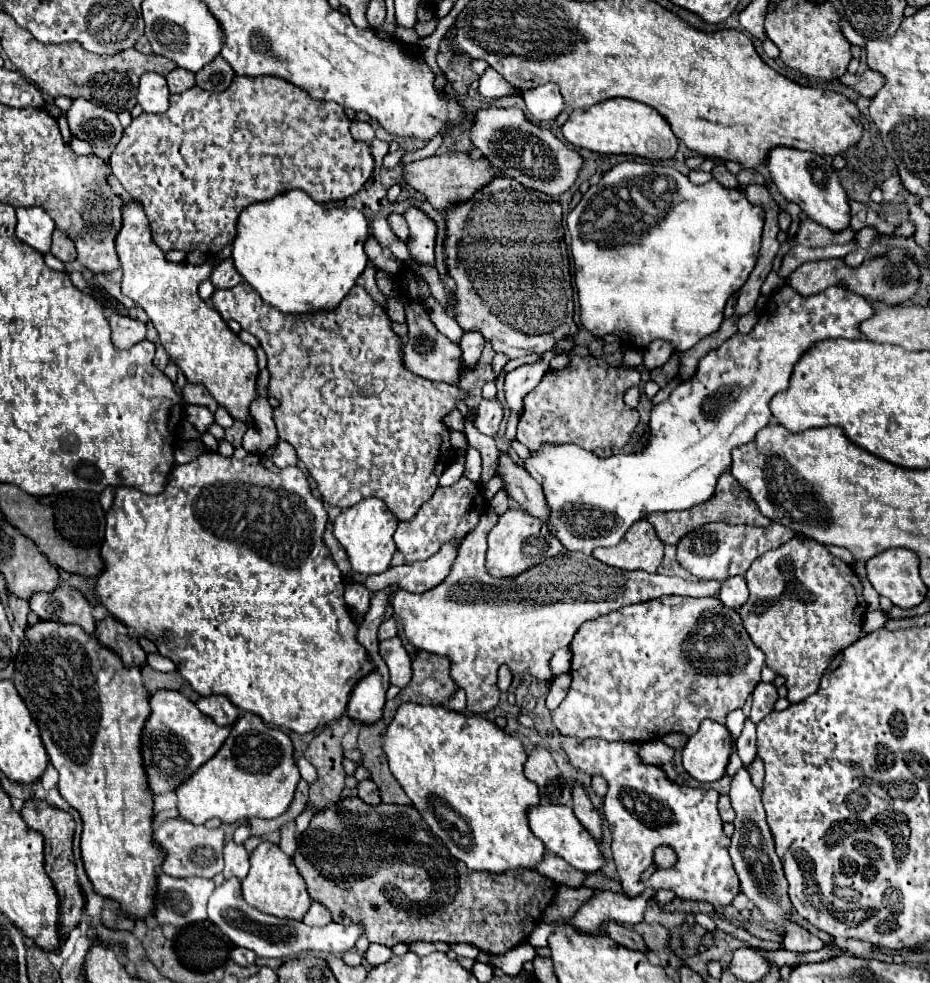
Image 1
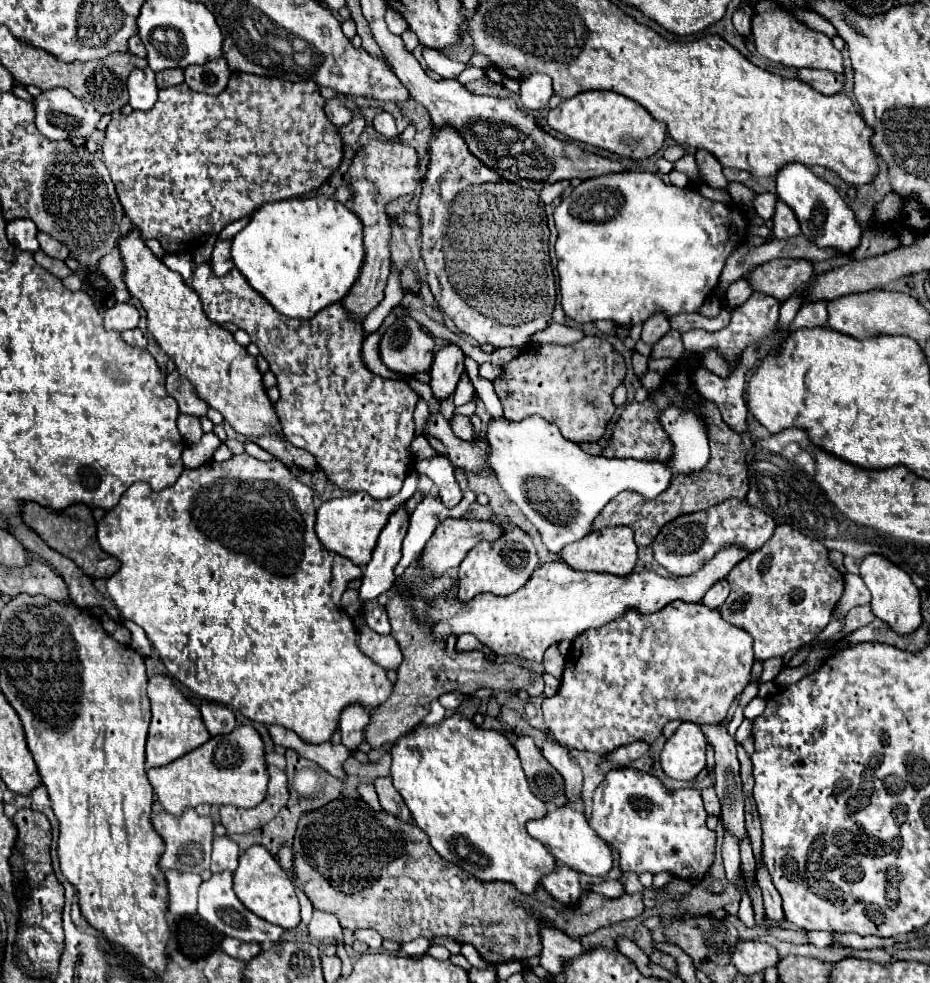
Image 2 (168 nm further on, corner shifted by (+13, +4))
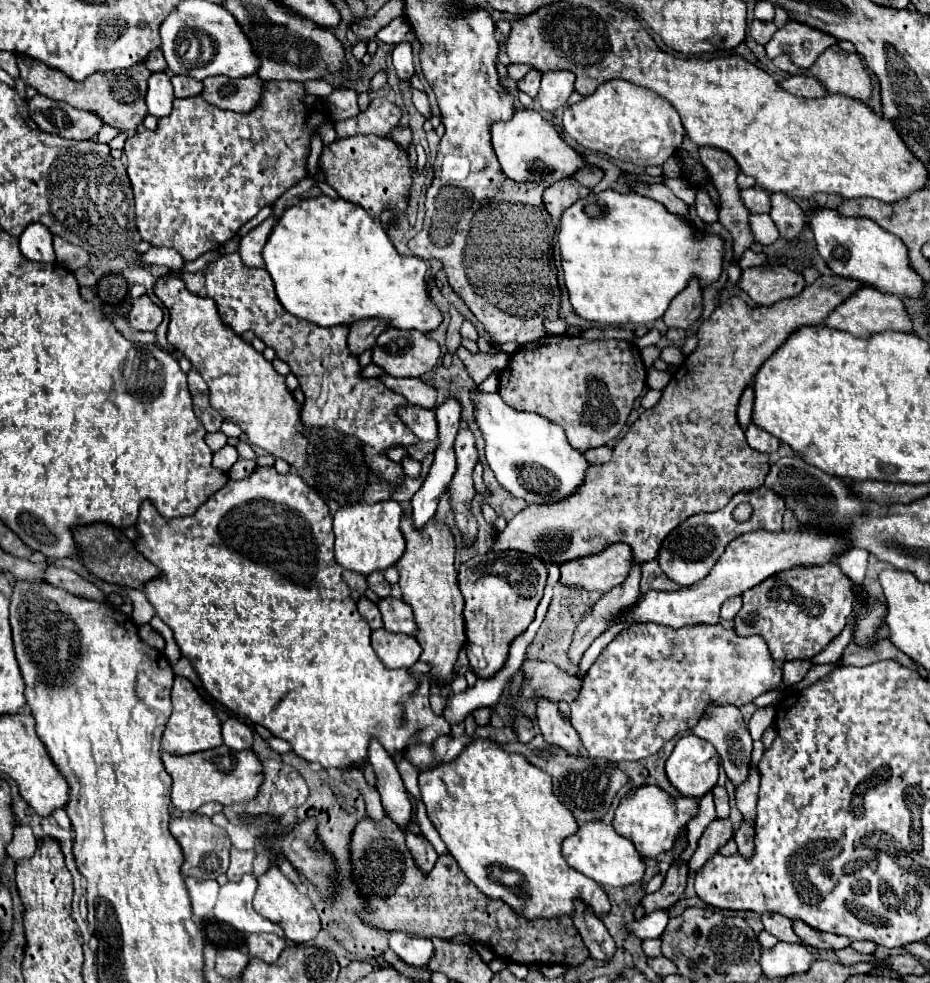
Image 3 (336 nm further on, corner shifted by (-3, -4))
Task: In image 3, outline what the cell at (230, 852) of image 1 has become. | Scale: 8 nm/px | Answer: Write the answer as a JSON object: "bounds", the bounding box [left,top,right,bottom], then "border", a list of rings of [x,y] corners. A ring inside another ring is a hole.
{"bounds":[226,848,256,882],"border":[[[232,848],[232,854],[230,854],[230,868],[226,872],[228,880],[230,882],[240,882],[244,874],[252,874],[252,862],[256,858],[256,852],[254,850],[238,850],[238,848]]]}

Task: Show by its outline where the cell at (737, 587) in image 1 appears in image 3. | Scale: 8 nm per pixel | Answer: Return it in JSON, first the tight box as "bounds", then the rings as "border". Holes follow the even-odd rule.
{"bounds":[720,596,742,620],"border":[[[740,596],[728,598],[728,600],[722,604],[722,612],[720,612],[722,620],[732,620],[732,618],[738,614],[740,608],[742,608],[742,598],[740,598]]]}

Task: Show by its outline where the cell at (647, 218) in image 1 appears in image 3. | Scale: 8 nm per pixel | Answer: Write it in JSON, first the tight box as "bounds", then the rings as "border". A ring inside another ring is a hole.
{"bounds":[560,190,724,326],"border":[[[604,190],[590,194],[564,210],[560,218],[560,260],[564,270],[564,284],[574,312],[594,324],[610,326],[646,326],[662,318],[668,304],[680,294],[696,276],[702,288],[718,280],[724,257],[724,242],[718,236],[706,236],[690,228],[682,218],[670,214],[660,202],[640,194],[620,194]]]}

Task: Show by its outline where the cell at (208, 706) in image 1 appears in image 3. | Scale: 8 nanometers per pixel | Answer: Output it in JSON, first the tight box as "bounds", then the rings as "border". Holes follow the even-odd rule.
{"bounds":[222,718,252,752],"border":[[[228,718],[222,724],[222,736],[224,736],[224,744],[236,752],[252,748],[252,730],[236,718]]]}

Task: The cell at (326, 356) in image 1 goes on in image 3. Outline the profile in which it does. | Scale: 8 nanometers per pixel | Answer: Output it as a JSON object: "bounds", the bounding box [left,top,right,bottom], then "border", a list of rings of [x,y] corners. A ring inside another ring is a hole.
{"bounds":[198,252,418,482],"border":[[[238,252],[218,256],[208,264],[204,276],[206,282],[198,294],[214,298],[220,320],[238,336],[246,330],[252,330],[266,346],[276,350],[278,358],[282,358],[292,368],[306,396],[302,408],[304,426],[336,428],[356,436],[364,444],[370,470],[386,482],[400,482],[404,470],[400,464],[386,458],[386,450],[392,446],[418,442],[418,438],[396,416],[396,408],[408,402],[404,396],[388,390],[378,378],[360,378],[362,368],[358,358],[352,356],[346,346],[348,326],[320,328],[312,322],[288,314],[274,294],[274,284],[268,272],[264,268],[254,270],[244,266]]]}

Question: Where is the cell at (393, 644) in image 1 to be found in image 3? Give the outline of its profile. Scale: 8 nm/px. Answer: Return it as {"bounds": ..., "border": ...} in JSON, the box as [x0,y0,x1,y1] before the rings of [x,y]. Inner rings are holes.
{"bounds":[372,628,422,668],"border":[[[384,628],[372,630],[372,648],[386,668],[410,668],[422,652],[414,636],[392,634]]]}

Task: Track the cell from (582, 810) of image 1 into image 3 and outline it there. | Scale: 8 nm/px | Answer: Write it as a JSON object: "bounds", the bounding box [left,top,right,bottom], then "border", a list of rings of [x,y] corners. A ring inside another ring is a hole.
{"bounds":[536,700,582,756],"border":[[[536,700],[536,724],[542,730],[542,736],[554,744],[560,746],[562,750],[566,750],[568,754],[576,756],[580,754],[582,742],[576,734],[576,730],[572,728],[568,716],[564,716],[558,710],[558,704],[552,700]]]}

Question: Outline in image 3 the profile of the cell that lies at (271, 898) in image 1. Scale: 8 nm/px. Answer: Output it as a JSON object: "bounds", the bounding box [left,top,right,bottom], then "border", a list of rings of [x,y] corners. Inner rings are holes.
{"bounds":[254,866,320,944],"border":[[[272,866],[264,876],[258,878],[258,890],[254,896],[254,908],[258,914],[274,922],[284,930],[284,936],[296,944],[304,944],[320,932],[320,918],[318,912],[314,910],[312,902],[308,896],[300,894],[298,888],[280,872],[278,866]]]}

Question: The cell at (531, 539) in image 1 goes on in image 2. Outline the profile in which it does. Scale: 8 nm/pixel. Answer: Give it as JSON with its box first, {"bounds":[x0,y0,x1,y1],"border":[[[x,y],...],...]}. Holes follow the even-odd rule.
{"bounds":[458,522,538,600],"border":[[[504,522],[500,524],[500,528],[502,528],[500,540],[476,544],[462,560],[460,570],[458,570],[458,578],[460,578],[458,598],[460,600],[470,600],[482,592],[492,592],[498,596],[512,594],[526,584],[532,570],[536,568],[538,554],[536,554],[532,538],[522,528],[518,528],[514,522]]]}

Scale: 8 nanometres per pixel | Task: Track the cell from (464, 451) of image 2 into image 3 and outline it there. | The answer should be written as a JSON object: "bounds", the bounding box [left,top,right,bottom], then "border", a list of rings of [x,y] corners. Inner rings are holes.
{"bounds":[396,404,438,440],"border":[[[408,404],[404,408],[398,408],[396,414],[400,416],[400,420],[404,420],[404,424],[408,424],[408,428],[414,436],[418,436],[418,440],[438,440],[436,416],[432,410]]]}

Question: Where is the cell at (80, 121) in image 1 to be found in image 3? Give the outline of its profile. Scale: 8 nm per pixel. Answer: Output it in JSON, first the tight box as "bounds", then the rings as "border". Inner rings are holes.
{"bounds":[28,94,102,140],"border":[[[36,94],[28,102],[28,114],[42,132],[50,132],[68,140],[92,140],[96,138],[102,122],[98,116],[86,110],[72,108]]]}

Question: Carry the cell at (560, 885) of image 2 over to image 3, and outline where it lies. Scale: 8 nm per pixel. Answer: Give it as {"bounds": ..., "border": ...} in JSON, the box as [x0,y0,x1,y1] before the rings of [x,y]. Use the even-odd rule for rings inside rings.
{"bounds":[574,902,616,960],"border":[[[582,902],[576,904],[574,924],[594,960],[610,960],[614,956],[616,944],[614,944],[610,932],[602,924],[602,920],[598,916],[594,916]]]}

